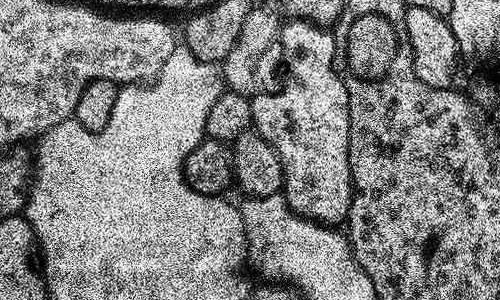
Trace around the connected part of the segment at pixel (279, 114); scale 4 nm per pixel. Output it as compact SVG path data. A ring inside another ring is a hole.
M292 18L280 27L279 49L284 49L284 62L288 65L288 79L281 90L273 94L257 93L252 98L252 124L257 134L267 140L278 152L284 165L284 189L282 191L288 206L296 214L311 218L313 222L340 224L347 219L352 203L352 173L348 159L350 140L350 108L348 93L344 87L341 71L337 65L336 35L331 29L306 18Z

